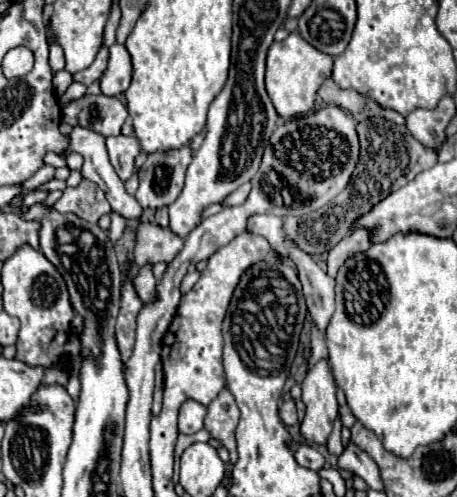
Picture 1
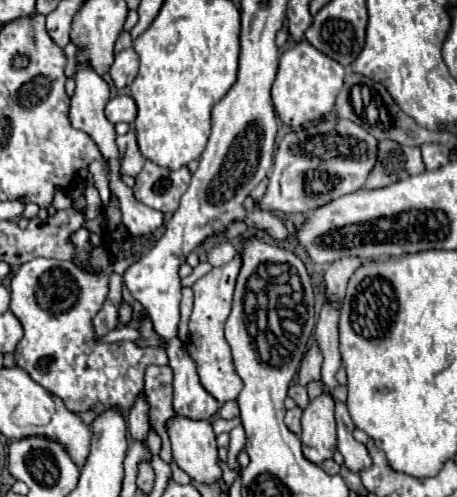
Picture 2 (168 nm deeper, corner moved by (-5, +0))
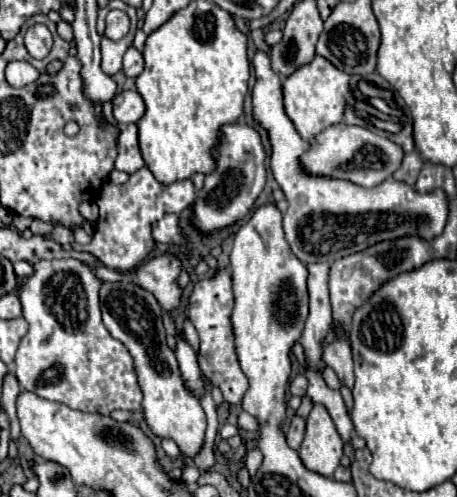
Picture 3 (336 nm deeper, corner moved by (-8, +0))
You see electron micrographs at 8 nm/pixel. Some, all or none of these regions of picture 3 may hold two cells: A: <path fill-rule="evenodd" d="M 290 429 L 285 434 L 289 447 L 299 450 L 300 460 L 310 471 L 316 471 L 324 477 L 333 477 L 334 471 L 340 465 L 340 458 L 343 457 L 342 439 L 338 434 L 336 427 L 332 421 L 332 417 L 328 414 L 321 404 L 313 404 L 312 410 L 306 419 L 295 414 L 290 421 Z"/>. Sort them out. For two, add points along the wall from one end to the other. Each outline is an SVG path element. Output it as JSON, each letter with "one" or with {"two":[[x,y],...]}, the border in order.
{"A":{"two":[[305,419],[304,436],[299,444],[299,449]]}}

